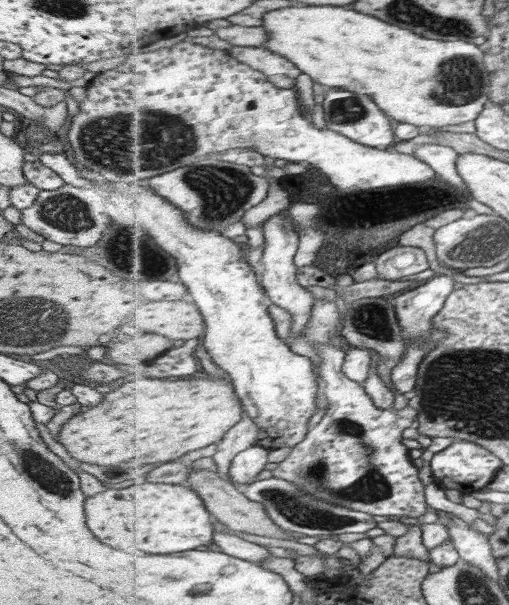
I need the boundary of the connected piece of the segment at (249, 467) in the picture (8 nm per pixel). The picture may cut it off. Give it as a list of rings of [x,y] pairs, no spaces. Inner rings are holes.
[[[259,445],[242,451],[230,467],[230,477],[237,485],[255,483],[269,463],[269,450]]]

